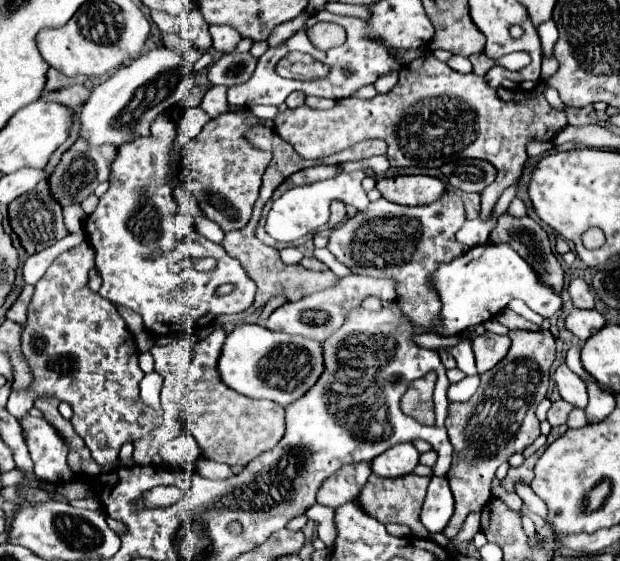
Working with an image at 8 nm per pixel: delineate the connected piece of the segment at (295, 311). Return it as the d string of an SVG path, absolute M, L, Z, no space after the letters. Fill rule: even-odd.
M363 275L339 277L337 283L331 285L331 289L305 295L303 299L295 303L285 303L279 309L275 309L271 317L267 319L265 327L271 331L283 331L283 333L293 333L293 335L303 335L315 341L325 341L343 325L343 321L347 319L347 313L359 307L365 297L377 297L381 301L395 301L395 283L389 279L373 279L373 277L363 277Z

